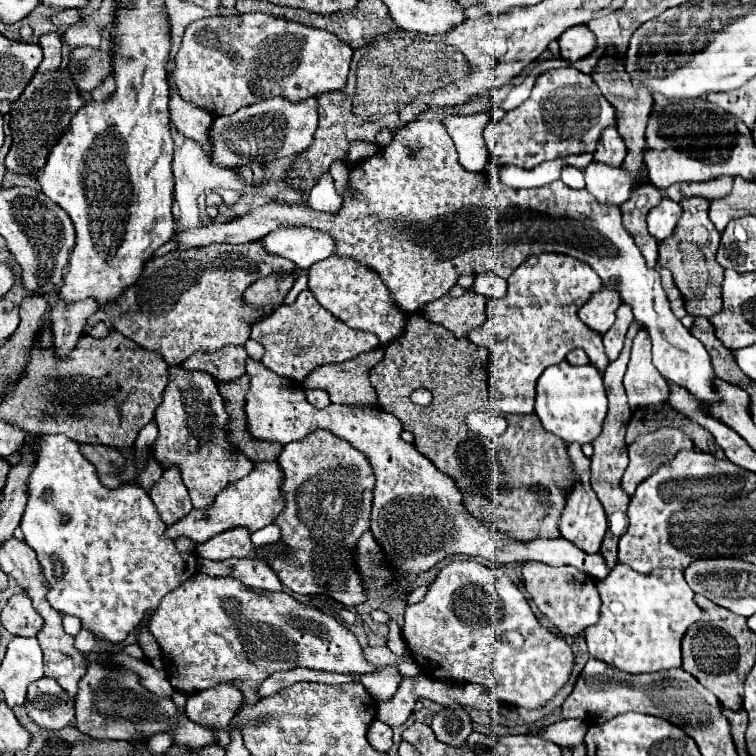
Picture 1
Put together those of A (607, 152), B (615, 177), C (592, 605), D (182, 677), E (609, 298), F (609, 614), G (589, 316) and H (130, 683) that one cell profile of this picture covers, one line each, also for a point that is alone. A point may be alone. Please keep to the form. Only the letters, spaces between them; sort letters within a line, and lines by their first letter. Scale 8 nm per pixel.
A
B
C
D
E G
F
H

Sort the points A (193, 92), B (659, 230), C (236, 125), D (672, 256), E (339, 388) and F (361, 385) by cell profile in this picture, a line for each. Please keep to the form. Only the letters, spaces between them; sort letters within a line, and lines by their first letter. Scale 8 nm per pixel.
A
B
C
D
E F

